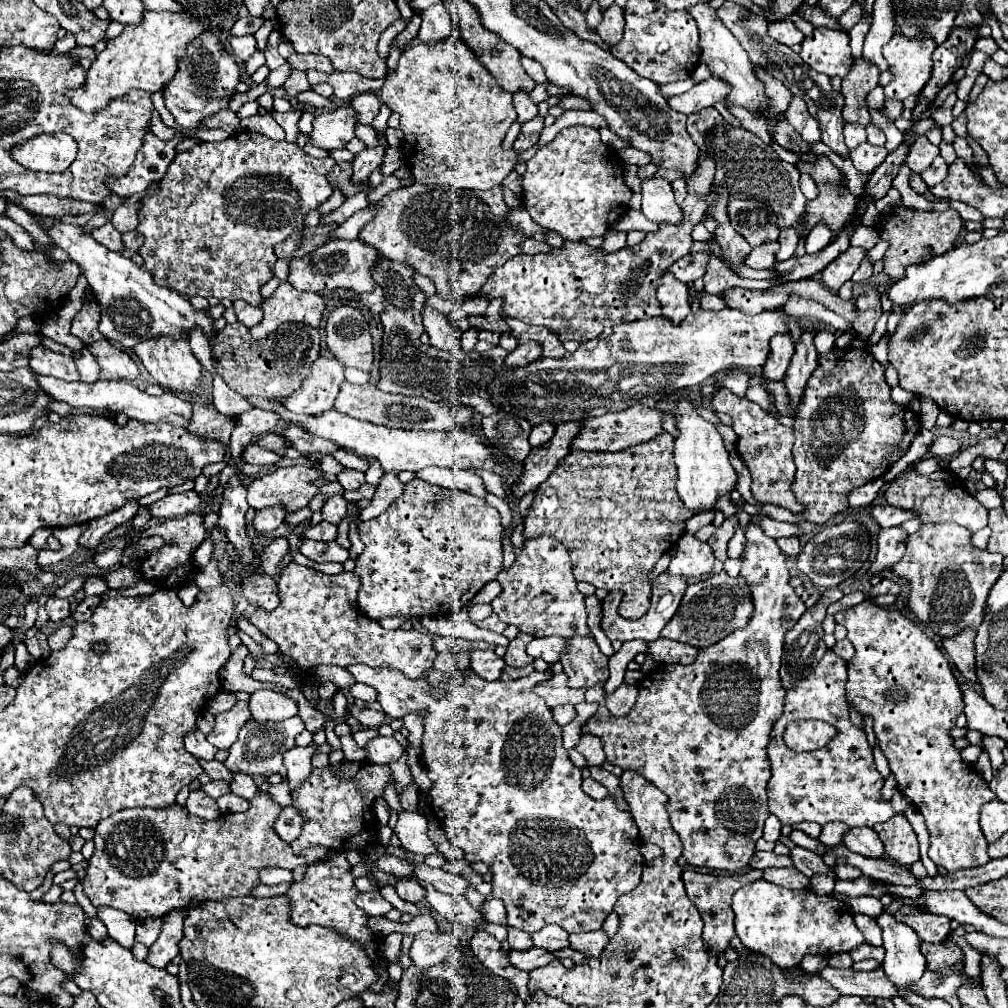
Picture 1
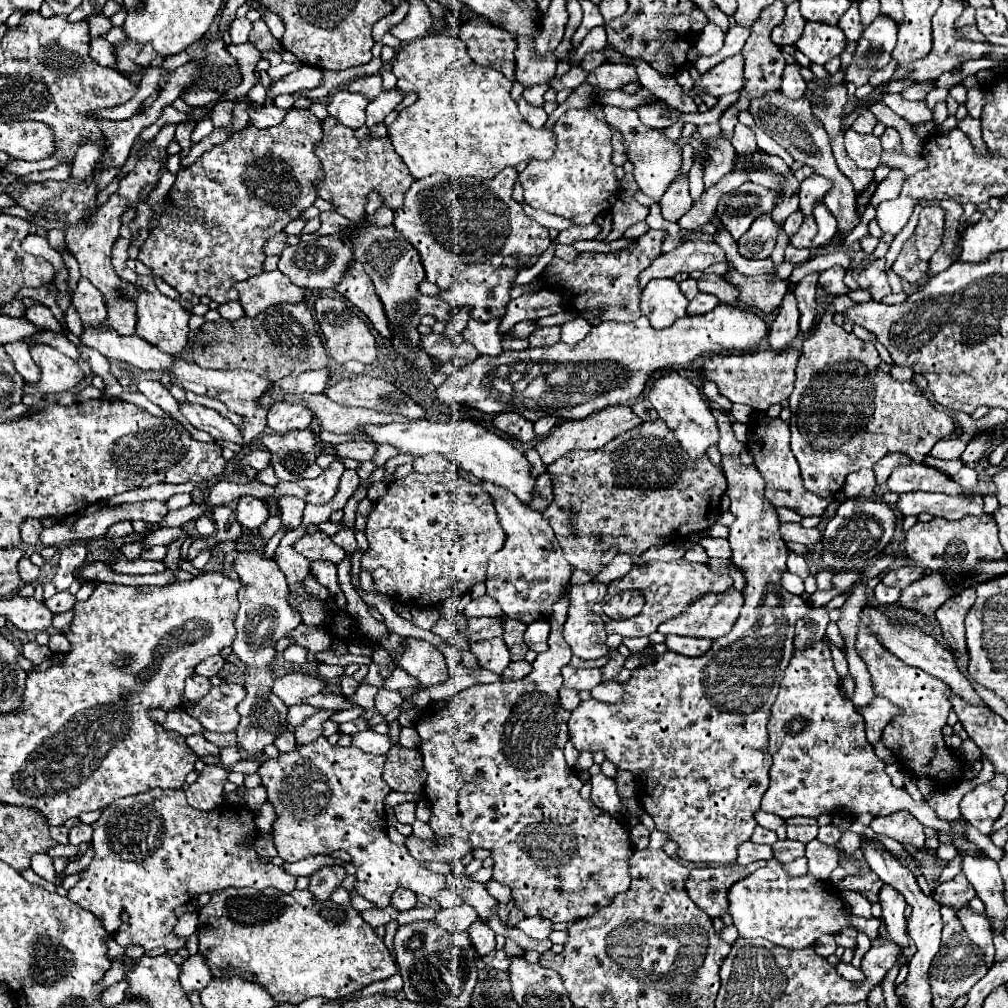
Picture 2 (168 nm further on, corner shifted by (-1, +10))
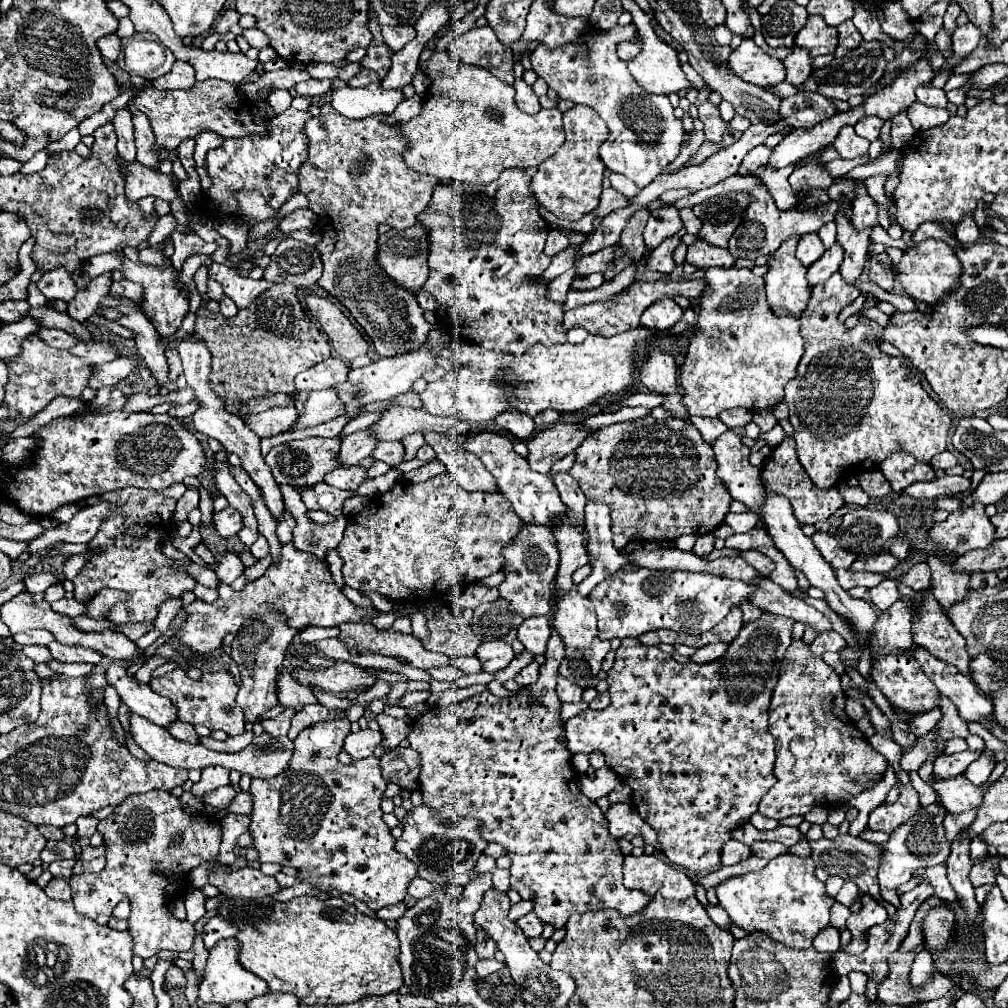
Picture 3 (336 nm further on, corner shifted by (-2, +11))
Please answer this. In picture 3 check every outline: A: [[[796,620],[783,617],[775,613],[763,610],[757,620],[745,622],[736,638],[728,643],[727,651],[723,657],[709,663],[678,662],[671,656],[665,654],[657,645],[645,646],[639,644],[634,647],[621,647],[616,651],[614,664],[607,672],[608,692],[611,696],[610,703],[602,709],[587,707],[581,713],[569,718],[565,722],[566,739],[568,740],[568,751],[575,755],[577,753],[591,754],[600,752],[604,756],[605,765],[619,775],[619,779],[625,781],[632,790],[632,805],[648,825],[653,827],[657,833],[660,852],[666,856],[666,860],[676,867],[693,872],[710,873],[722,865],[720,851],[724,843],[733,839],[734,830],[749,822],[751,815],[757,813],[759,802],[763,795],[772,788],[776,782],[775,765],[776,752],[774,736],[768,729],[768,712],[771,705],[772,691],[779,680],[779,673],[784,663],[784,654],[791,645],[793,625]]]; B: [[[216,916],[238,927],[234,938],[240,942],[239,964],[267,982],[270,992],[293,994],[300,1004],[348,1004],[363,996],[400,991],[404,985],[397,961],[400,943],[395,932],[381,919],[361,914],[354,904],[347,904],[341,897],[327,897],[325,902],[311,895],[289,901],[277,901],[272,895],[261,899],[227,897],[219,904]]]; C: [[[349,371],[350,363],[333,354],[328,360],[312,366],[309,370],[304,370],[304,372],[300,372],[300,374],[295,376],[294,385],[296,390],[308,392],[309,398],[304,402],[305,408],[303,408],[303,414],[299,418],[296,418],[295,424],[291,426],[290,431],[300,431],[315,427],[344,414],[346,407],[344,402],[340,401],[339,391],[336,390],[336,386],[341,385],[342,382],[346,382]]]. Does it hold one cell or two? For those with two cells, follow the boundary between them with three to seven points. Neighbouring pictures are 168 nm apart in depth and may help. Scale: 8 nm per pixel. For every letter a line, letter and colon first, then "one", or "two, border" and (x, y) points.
A: one
B: one
C: two, border (335, 388), (327, 387), (308, 392)

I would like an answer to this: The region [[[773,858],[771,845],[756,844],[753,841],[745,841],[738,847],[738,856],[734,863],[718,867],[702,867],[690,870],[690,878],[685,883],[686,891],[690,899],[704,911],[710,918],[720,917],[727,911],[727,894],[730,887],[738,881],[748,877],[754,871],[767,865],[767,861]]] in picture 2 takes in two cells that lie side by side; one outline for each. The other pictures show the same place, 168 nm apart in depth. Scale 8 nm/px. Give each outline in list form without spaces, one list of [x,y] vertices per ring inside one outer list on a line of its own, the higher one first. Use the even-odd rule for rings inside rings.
[[[745,841],[738,847],[738,856],[735,863],[748,865],[754,861],[770,861],[773,858],[771,845],[756,844],[753,841]]]
[[[760,860],[743,866],[734,862],[718,867],[694,868],[685,883],[686,891],[690,899],[713,920],[727,911],[730,887],[766,865],[767,861]]]

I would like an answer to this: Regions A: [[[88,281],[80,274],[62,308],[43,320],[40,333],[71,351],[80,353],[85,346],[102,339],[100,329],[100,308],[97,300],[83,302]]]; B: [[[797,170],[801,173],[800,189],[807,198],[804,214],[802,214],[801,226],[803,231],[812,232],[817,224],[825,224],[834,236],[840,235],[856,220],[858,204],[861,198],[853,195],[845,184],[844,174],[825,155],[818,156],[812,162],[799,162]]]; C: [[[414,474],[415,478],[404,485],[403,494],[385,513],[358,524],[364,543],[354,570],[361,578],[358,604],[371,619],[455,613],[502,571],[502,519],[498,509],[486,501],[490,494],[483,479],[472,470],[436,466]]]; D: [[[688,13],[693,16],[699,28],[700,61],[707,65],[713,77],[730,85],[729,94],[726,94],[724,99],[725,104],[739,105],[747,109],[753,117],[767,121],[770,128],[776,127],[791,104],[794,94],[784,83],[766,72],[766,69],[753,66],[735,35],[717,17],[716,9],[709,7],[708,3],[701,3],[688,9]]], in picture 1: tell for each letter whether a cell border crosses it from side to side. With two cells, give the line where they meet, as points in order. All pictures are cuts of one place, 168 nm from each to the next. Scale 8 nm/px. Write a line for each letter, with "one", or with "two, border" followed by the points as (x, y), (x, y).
A: two, border (84, 303), (70, 321), (70, 331), (78, 336), (86, 345)
B: two, border (801, 173), (807, 173), (816, 186), (817, 193), (808, 200)
C: two, border (415, 478), (418, 477), (432, 484), (438, 484), (447, 488), (464, 490), (485, 499)
D: two, border (756, 68), (755, 74), (764, 83), (771, 104), (770, 109), (781, 115)

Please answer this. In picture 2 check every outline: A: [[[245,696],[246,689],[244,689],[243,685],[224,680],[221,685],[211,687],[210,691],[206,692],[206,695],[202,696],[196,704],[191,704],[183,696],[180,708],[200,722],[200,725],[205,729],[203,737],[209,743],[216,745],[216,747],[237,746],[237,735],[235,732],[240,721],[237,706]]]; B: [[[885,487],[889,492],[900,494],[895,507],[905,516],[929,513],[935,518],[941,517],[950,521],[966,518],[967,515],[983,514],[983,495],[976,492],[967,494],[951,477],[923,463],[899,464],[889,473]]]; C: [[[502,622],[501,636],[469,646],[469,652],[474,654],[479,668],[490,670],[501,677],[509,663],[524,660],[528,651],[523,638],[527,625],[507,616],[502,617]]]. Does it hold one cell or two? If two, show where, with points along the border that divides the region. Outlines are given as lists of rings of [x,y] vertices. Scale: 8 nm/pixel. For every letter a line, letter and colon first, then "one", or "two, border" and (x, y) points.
A: two, border (205, 730), (209, 729), (222, 733), (234, 732)
B: two, border (965, 493), (950, 495), (914, 490), (900, 494)
C: two, border (501, 636), (509, 650), (511, 661)

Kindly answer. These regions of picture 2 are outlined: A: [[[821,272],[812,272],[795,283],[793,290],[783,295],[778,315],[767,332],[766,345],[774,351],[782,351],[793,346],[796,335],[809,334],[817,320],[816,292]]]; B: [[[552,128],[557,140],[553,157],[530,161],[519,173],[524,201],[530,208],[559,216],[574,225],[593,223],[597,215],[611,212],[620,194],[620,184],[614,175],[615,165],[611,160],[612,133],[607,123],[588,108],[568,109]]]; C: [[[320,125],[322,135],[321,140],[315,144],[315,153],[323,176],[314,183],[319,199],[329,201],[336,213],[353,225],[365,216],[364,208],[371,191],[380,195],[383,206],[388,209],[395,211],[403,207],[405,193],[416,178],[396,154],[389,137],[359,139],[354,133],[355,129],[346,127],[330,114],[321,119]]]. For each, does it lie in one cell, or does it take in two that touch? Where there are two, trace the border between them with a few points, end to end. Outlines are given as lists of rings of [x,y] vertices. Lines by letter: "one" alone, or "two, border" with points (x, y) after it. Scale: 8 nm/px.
A: two, border (793, 290), (799, 311), (798, 329), (800, 334)
B: one
C: one

